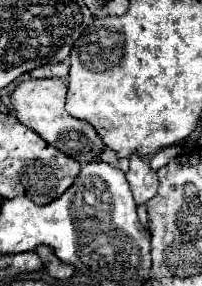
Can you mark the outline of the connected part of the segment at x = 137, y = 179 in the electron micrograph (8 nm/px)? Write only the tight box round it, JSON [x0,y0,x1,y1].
[127,153,157,205]

